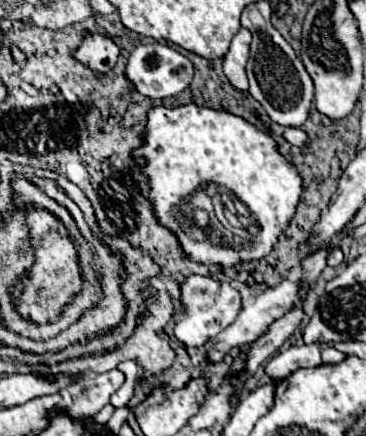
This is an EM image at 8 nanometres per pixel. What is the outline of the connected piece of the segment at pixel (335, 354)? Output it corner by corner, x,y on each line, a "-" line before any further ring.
324,346
322,348
322,362
324,364
338,364
342,362
346,356
342,352
338,352
334,346

